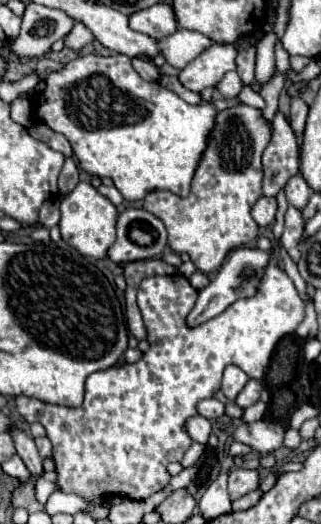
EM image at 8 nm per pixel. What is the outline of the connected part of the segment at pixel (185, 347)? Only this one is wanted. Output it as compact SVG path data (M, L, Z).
M267 265L263 283L257 295L235 301L219 317L205 321L197 327L187 325L189 309L193 309L197 292L183 275L147 277L139 285L137 303L147 327L149 351L133 365L123 363L105 371L95 371L85 383L85 401L81 407L51 405L35 397L17 397L17 411L29 421L39 421L47 429L47 437L53 443L53 459L57 471L57 487L63 493L77 493L85 501L103 501L107 495L123 495L135 501L147 499L153 493L165 489L171 481L167 465L181 461L189 445L193 443L185 423L197 415L197 403L213 397L221 383L221 373L227 365L235 363L251 379L261 379L269 367L273 349L283 335L289 335L303 321L303 299L299 297L293 281L281 267Z

